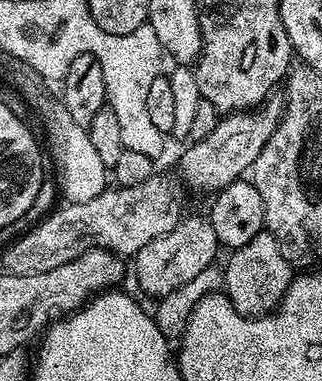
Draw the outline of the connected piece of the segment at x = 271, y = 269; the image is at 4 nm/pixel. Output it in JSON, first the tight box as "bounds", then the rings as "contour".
{"bounds":[223,229,295,317],"contour":[[[262,229],[258,235],[251,237],[251,241],[247,241],[247,245],[236,248],[230,255],[233,256],[223,263],[223,291],[229,296],[231,305],[235,305],[239,313],[250,317],[269,314],[287,293],[295,274],[279,249],[279,241],[275,241],[270,231]]]}

